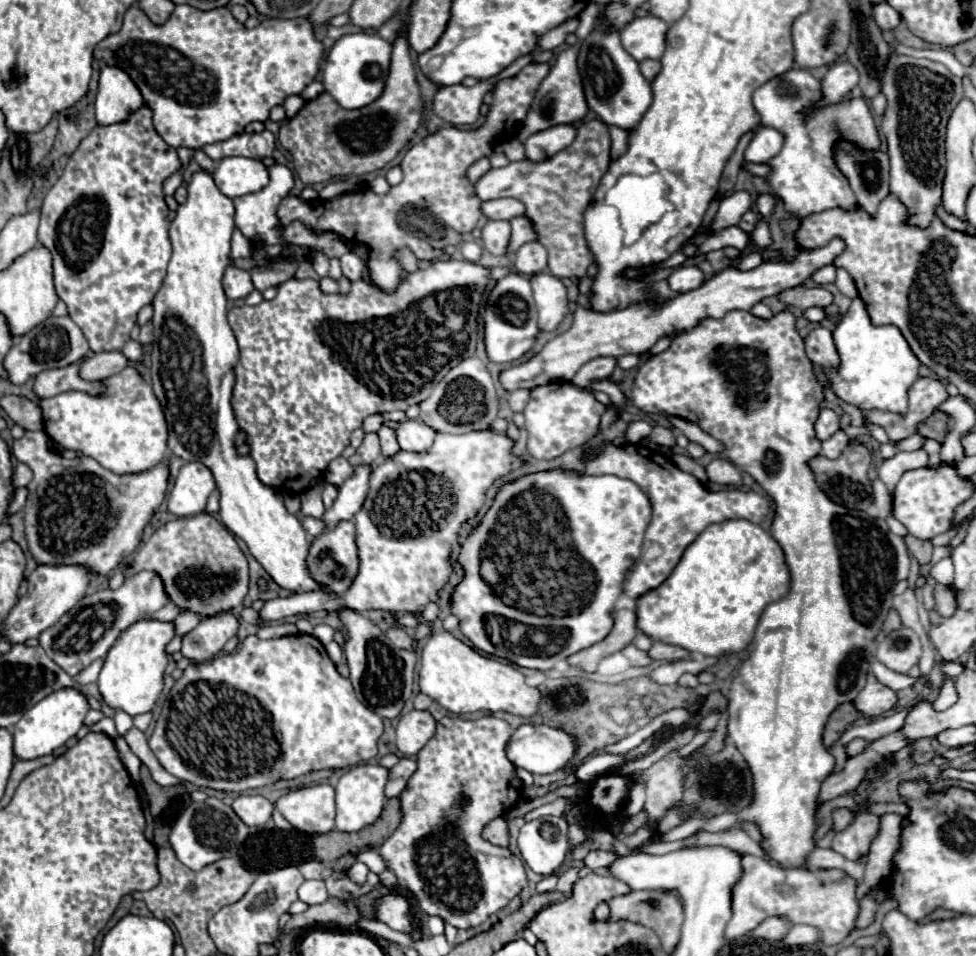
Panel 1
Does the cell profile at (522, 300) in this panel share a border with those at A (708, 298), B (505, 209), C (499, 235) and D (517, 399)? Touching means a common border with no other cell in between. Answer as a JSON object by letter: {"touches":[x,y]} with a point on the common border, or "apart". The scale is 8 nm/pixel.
{"A":{"touches":[515,363]},"B":"apart","C":"apart","D":"apart"}

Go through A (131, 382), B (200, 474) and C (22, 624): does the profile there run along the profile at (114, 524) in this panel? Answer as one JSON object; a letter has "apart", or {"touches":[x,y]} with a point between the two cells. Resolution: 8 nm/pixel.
{"A":{"touches":[117,473]},"B":{"touches":[166,494]},"C":{"touches":[70,563]}}

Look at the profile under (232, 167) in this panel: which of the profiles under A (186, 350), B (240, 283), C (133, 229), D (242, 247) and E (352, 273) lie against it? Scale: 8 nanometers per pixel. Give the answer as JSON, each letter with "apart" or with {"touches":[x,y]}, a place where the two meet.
{"A":{"touches":[218,187]},"B":"apart","C":"apart","D":"apart","E":"apart"}

